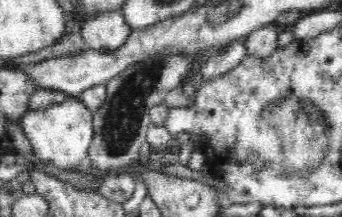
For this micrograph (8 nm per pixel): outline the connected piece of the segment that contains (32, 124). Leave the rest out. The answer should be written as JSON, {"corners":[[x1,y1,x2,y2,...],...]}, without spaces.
{"corners":[[70,96,64,102,45,109,26,111,21,116,21,127,36,158,56,168,73,169,90,152,94,136,93,111,78,96]]}

